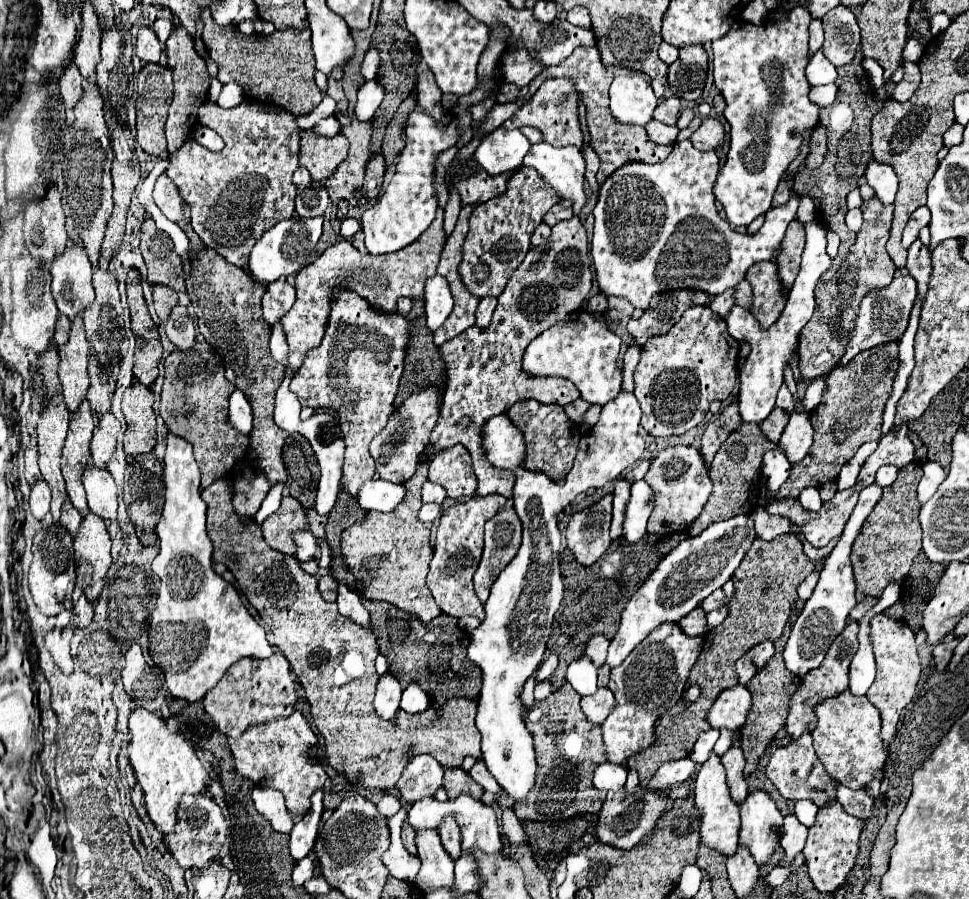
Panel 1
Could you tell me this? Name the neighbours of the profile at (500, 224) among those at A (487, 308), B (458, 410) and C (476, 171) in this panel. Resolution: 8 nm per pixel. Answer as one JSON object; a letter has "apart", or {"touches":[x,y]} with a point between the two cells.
{"A":{"touches":[489,295]},"B":{"touches":[514,272]},"C":{"touches":[497,195]}}

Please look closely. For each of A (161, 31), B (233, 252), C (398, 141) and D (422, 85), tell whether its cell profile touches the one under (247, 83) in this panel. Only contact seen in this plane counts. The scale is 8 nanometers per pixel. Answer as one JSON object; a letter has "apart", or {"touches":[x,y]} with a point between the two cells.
{"A":"apart","B":{"touches":[271,105]},"C":"apart","D":"apart"}

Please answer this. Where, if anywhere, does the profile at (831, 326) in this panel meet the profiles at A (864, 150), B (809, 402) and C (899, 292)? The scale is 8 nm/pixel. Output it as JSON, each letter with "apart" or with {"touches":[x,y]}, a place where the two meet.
{"A":{"touches":[849,247]},"B":{"touches":[817,376]},"C":{"touches":[857,315]}}

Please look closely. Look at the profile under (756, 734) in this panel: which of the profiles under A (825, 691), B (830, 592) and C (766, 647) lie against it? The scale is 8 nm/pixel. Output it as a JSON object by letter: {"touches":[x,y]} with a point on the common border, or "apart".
{"A":{"touches":[789,701]},"B":{"touches":[785,646]},"C":{"touches":[763,665]}}

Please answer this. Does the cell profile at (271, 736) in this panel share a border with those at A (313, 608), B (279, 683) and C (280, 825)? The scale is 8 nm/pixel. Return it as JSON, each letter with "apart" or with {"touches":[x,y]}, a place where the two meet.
{"A":{"touches":[325,754]},"B":{"touches":[260,723]},"C":{"touches":[281,792]}}

